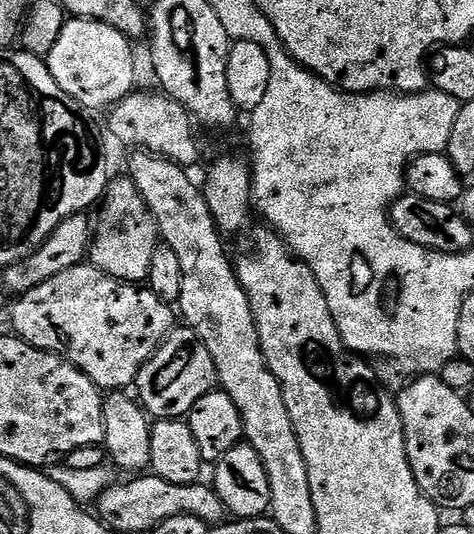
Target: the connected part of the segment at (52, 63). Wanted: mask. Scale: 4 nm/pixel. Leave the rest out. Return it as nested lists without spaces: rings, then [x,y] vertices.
[[[68,18],[62,34],[58,34],[58,42],[54,42],[54,50],[48,52],[46,63],[54,82],[74,98],[77,106],[84,110],[107,110],[137,87],[136,56],[132,48],[133,41],[114,30],[114,26],[106,26],[106,22]]]

